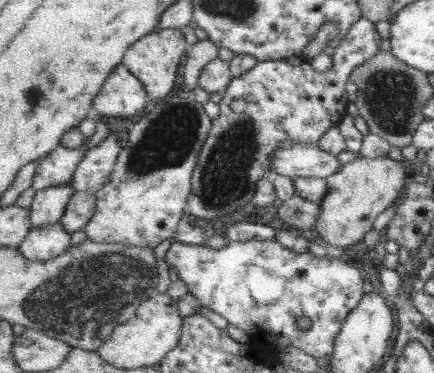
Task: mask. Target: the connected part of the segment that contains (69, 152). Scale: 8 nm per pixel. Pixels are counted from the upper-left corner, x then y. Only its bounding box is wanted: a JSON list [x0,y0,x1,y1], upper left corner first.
[34,139,89,191]

